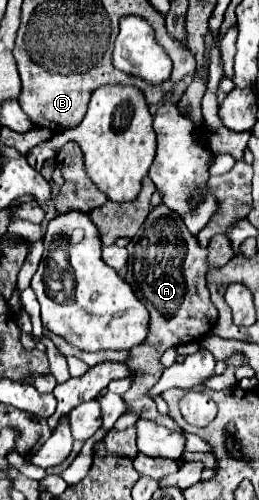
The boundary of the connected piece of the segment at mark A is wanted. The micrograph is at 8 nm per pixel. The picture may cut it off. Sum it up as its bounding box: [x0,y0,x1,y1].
[123,203,235,453]

